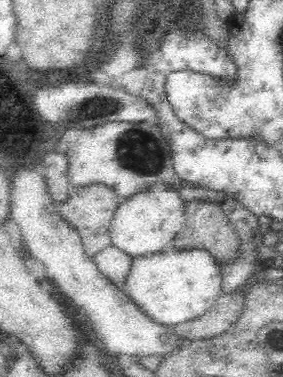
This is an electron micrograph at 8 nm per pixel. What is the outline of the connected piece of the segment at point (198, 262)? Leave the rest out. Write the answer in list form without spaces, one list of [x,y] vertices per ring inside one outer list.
[[[174,247],[133,258],[123,289],[152,322],[165,326],[204,315],[215,305],[222,282],[219,261],[207,248]]]

